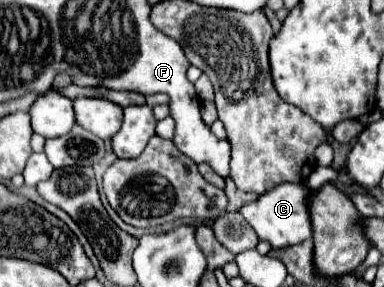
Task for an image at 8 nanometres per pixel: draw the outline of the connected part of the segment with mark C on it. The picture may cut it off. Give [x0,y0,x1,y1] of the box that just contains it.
[239,183,311,249]

